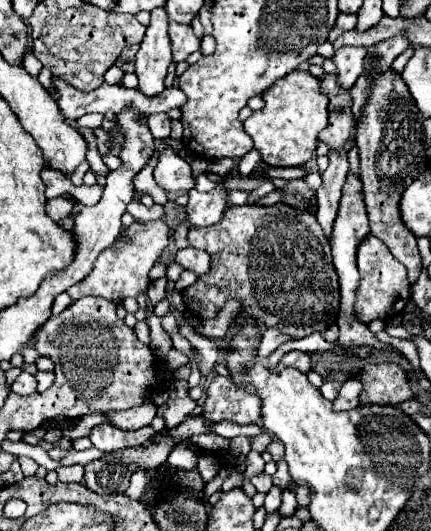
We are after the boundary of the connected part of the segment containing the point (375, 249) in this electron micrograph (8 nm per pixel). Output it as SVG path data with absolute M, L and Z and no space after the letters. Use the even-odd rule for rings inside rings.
M367 234L367 240L363 240L363 244L359 244L357 248L357 268L361 276L359 288L357 288L357 300L355 300L357 320L361 320L363 324L369 324L371 320L377 320L377 318L387 320L387 316L389 318L399 316L411 298L407 268L403 268L403 264L399 264L399 260L395 260L391 252L387 252L387 246L371 234Z

